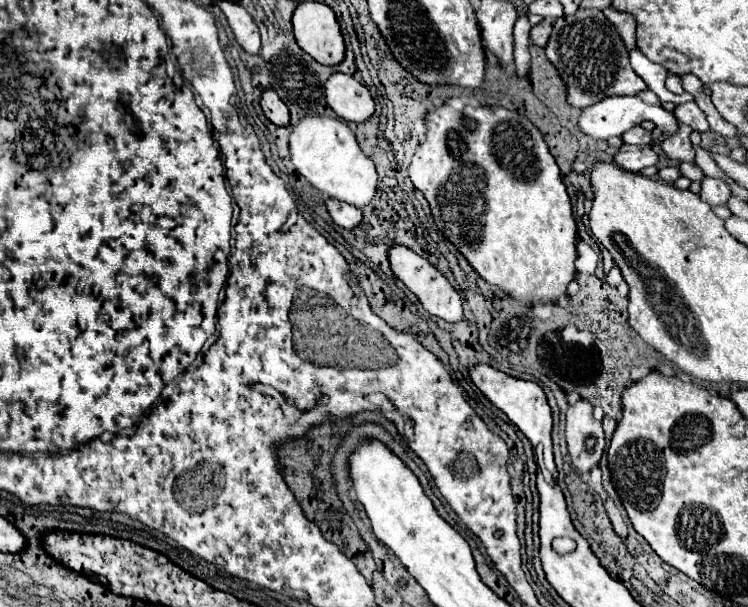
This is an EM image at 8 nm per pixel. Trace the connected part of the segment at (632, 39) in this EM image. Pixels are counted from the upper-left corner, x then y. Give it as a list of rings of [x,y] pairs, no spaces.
[[[608,6],[608,8],[604,8],[602,12],[612,20],[612,24],[618,26],[620,36],[622,36],[624,42],[626,42],[626,48],[632,50],[634,44],[636,44],[636,18],[634,18],[632,14],[628,14],[628,12],[616,10],[614,6]]]

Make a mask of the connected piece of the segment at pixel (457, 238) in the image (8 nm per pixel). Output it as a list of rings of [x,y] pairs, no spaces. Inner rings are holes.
[[[450,104],[438,106],[434,108],[434,112],[428,112],[426,116],[426,140],[416,148],[412,162],[408,166],[408,174],[412,184],[424,194],[424,198],[430,202],[430,210],[432,210],[432,218],[438,224],[440,232],[468,258],[468,262],[472,264],[472,268],[490,284],[500,286],[502,290],[506,290],[508,294],[516,296],[520,300],[520,304],[524,306],[532,306],[534,302],[556,302],[560,296],[566,294],[568,284],[574,280],[574,260],[576,260],[576,222],[572,216],[572,206],[570,206],[570,196],[566,192],[566,186],[560,180],[560,168],[554,162],[554,156],[548,152],[548,146],[540,134],[540,130],[524,116],[506,110],[502,106],[464,106],[462,112],[456,112]],[[468,224],[480,224],[480,228],[476,230],[474,238],[472,234],[468,234]]]

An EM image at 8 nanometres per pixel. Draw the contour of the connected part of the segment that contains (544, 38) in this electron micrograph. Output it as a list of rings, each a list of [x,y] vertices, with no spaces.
[[[540,22],[538,26],[532,26],[532,32],[530,32],[532,42],[538,46],[546,46],[550,32],[552,32],[552,22]]]

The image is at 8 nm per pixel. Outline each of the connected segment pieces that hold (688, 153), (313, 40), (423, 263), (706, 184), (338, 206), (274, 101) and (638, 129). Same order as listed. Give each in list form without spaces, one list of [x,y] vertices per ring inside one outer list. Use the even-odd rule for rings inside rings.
[[[678,124],[678,132],[668,136],[662,142],[664,154],[672,160],[684,160],[684,162],[694,160],[694,148],[690,142],[690,132],[692,132],[692,128],[688,128],[688,124]]]
[[[302,2],[294,16],[294,36],[304,52],[324,66],[338,66],[344,60],[344,38],[340,24],[326,4]]]
[[[394,246],[390,248],[388,252],[388,258],[390,258],[390,268],[392,272],[396,274],[398,280],[402,280],[406,284],[408,290],[414,292],[414,296],[420,300],[420,304],[424,306],[424,310],[432,316],[438,316],[446,322],[460,322],[464,320],[464,310],[462,310],[462,294],[460,290],[456,290],[448,278],[436,270],[426,258],[418,256],[416,252],[404,248],[404,246]]]
[[[704,178],[702,180],[700,198],[706,200],[710,206],[724,206],[730,196],[732,196],[732,192],[724,180],[718,180],[718,178]]]
[[[328,200],[326,206],[328,206],[332,220],[346,230],[354,230],[362,222],[362,210],[356,206],[350,206],[350,204],[338,202],[338,200]]]
[[[266,90],[266,92],[262,94],[260,106],[262,106],[266,118],[268,118],[274,126],[290,126],[288,108],[286,108],[286,104],[278,98],[278,94],[276,94],[274,90]]]
[[[634,126],[632,130],[624,132],[622,140],[624,140],[624,144],[648,144],[648,142],[652,142],[650,132],[644,130],[642,126]]]

